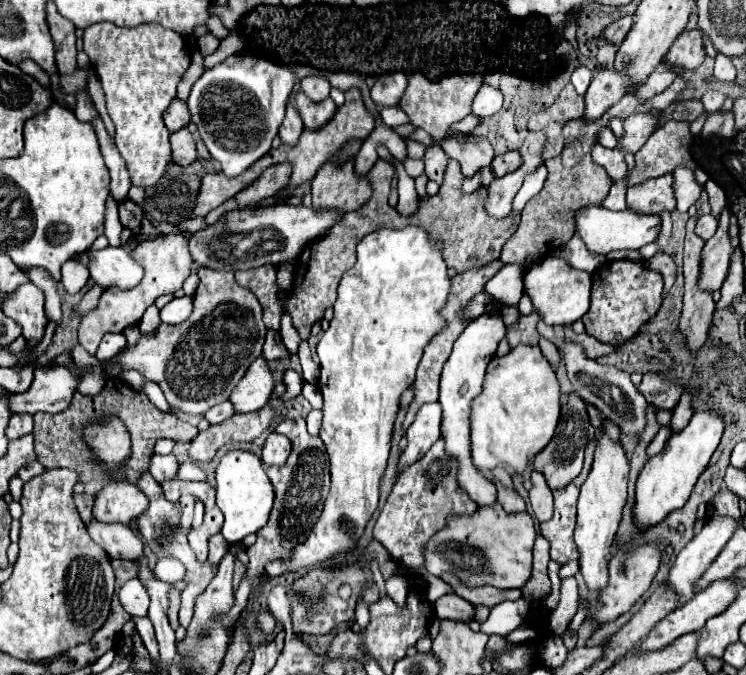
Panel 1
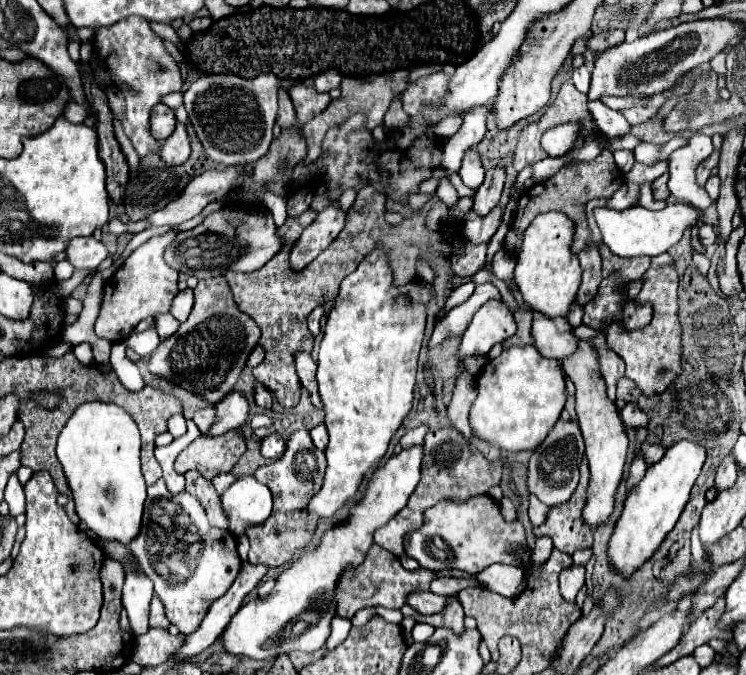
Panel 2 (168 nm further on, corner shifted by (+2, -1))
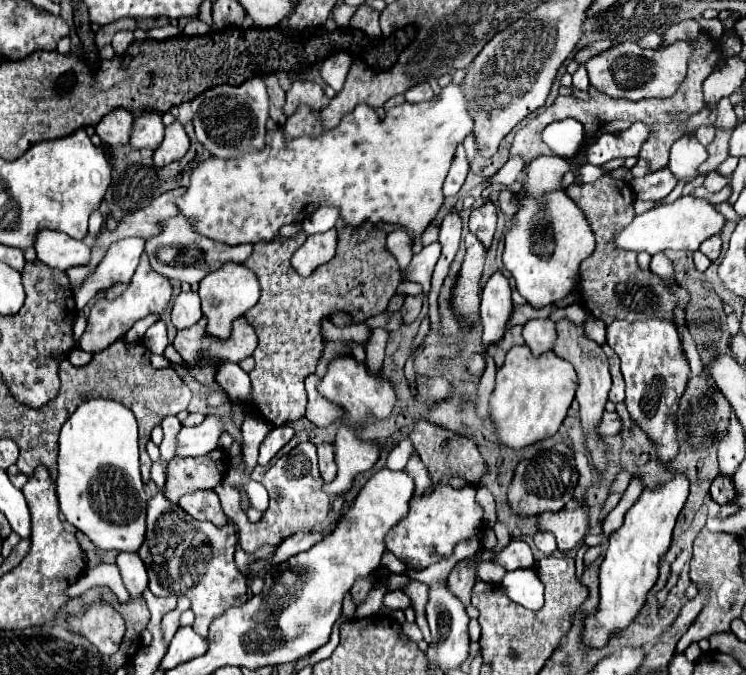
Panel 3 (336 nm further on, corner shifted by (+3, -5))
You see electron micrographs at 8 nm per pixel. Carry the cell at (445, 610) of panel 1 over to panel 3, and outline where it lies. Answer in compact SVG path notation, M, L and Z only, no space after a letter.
M389 590L383 596L383 606L391 608L391 610L405 610L405 608L411 606L411 602L401 590Z

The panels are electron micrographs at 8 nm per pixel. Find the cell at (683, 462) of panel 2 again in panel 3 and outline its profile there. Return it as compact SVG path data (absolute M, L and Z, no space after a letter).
M675 476L657 490L645 490L625 512L623 526L609 534L605 560L599 568L599 604L583 620L581 642L585 648L605 648L613 636L623 632L643 610L649 590L659 576L659 560L667 554L675 520L687 500L689 480Z

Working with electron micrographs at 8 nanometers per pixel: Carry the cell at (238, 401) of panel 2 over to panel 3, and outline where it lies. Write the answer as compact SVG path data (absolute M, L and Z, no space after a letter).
M209 416L195 428L181 428L177 434L177 448L175 456L203 456L217 448L217 440L223 424Z

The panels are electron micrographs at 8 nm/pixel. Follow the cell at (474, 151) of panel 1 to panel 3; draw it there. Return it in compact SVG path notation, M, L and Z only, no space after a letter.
M521 156L510 157L504 166L491 178L490 184L510 185L521 178L524 163Z

